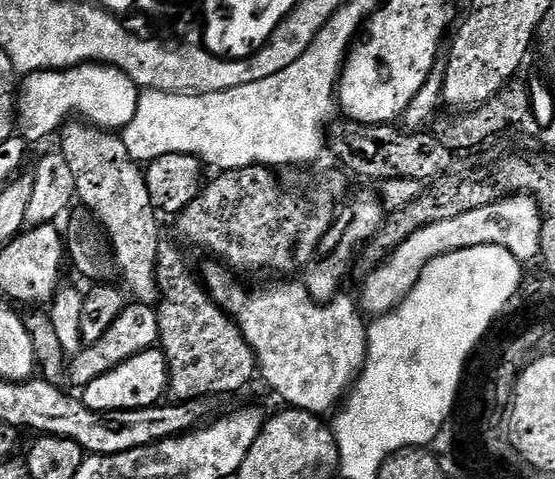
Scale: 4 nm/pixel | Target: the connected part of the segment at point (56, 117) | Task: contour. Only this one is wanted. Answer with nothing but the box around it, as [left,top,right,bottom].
[16,63,141,144]

